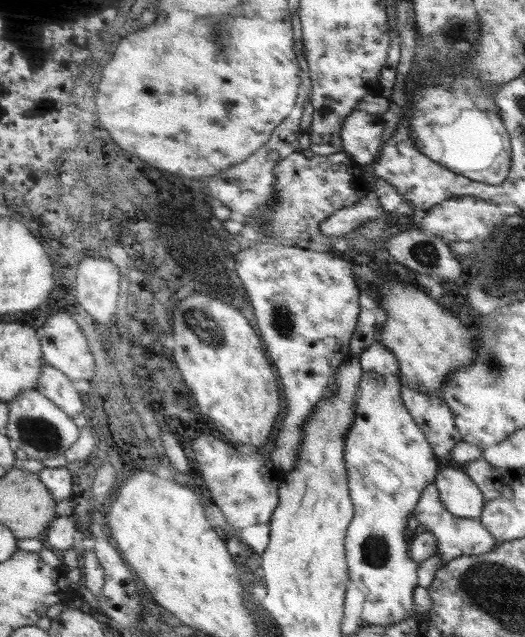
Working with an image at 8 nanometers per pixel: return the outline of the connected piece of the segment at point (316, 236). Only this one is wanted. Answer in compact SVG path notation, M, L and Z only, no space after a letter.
M294 150L274 166L274 176L276 176L278 202L274 206L274 212L270 214L274 224L272 236L278 240L284 238L292 246L308 246L318 252L330 250L328 242L318 230L320 224L334 210L356 204L370 190L370 184L364 180L360 166L356 166L356 162L352 162L352 158L344 152L330 154L328 158L320 158L320 156L306 158L302 150Z

